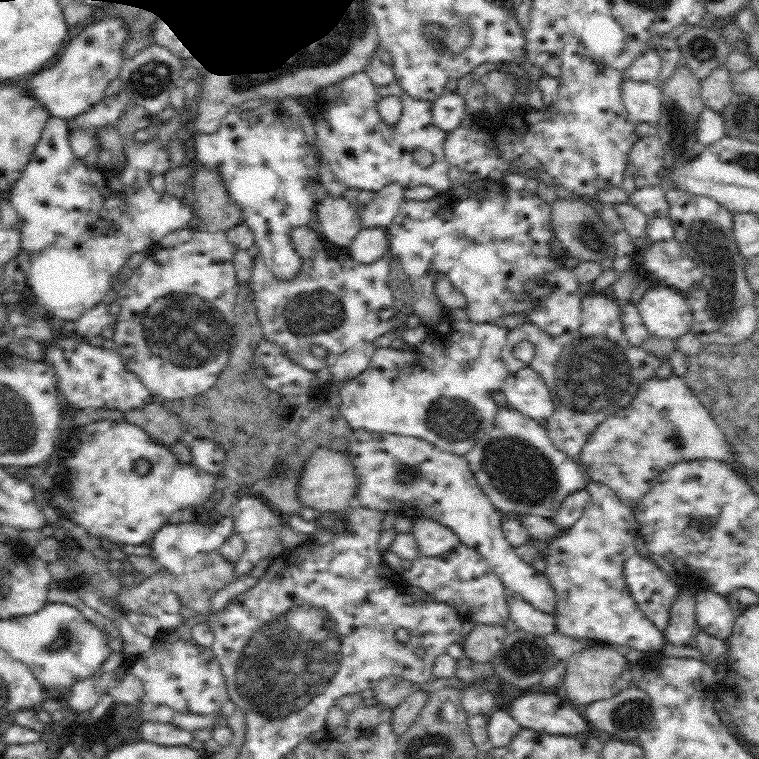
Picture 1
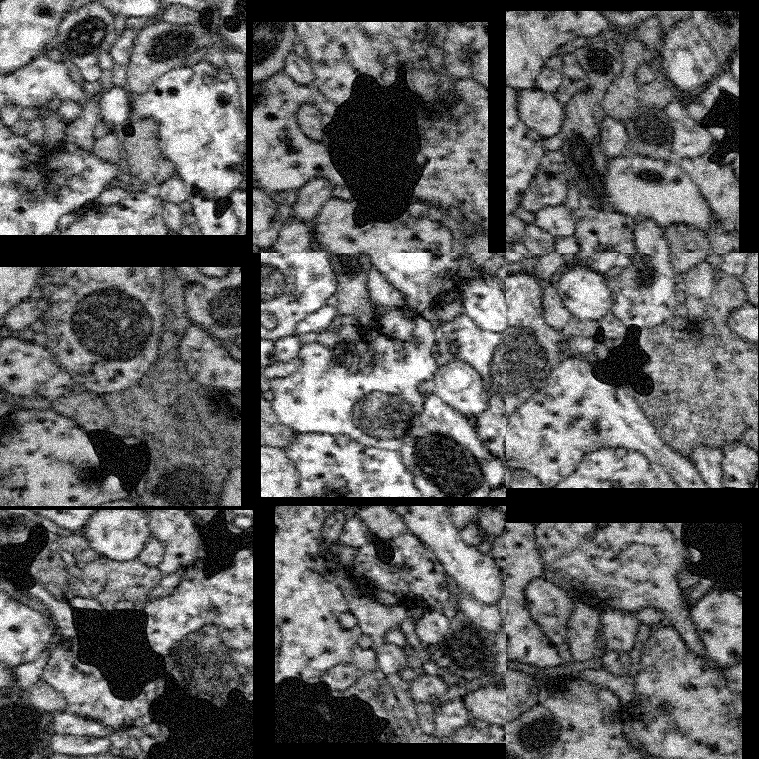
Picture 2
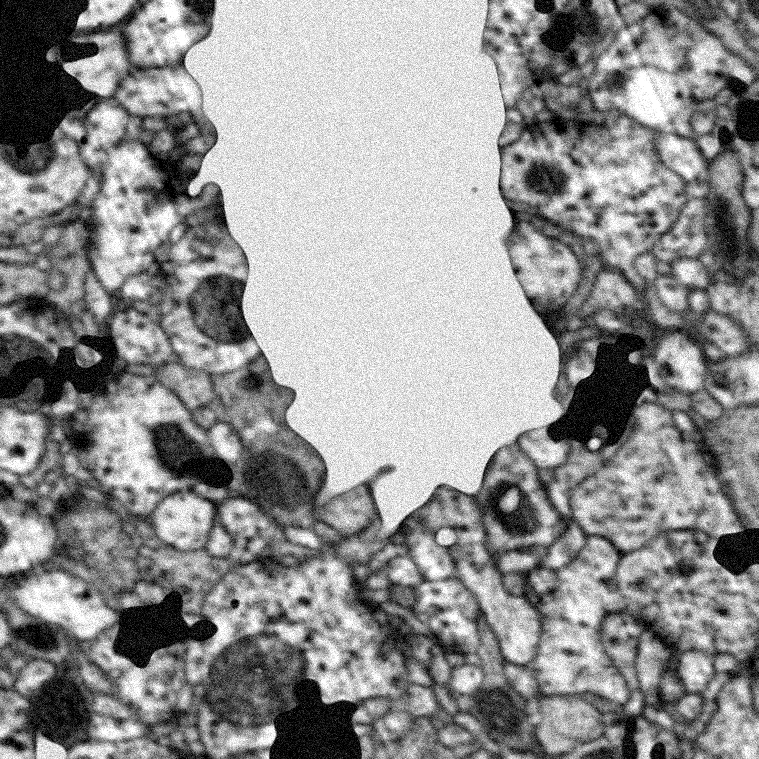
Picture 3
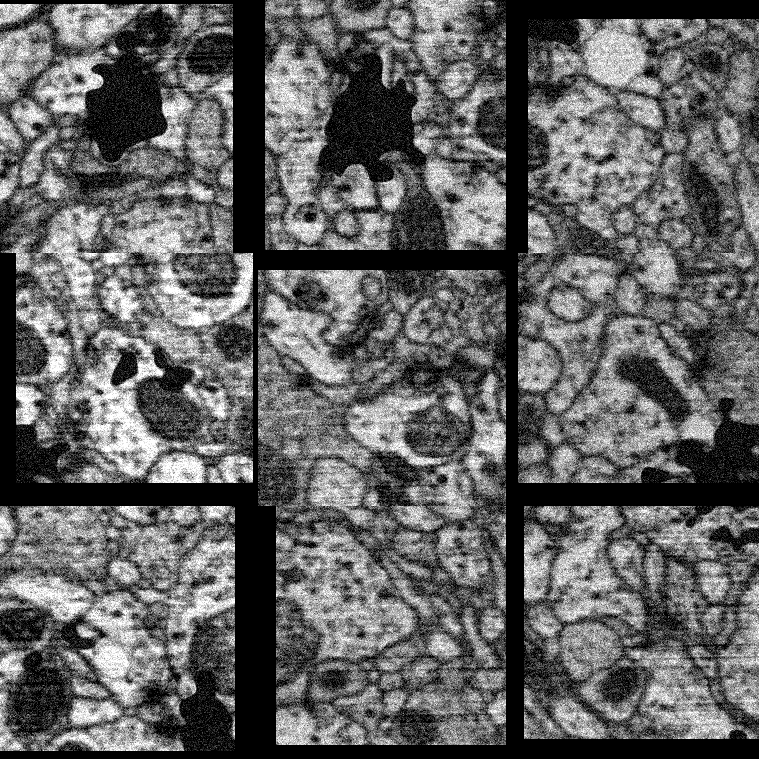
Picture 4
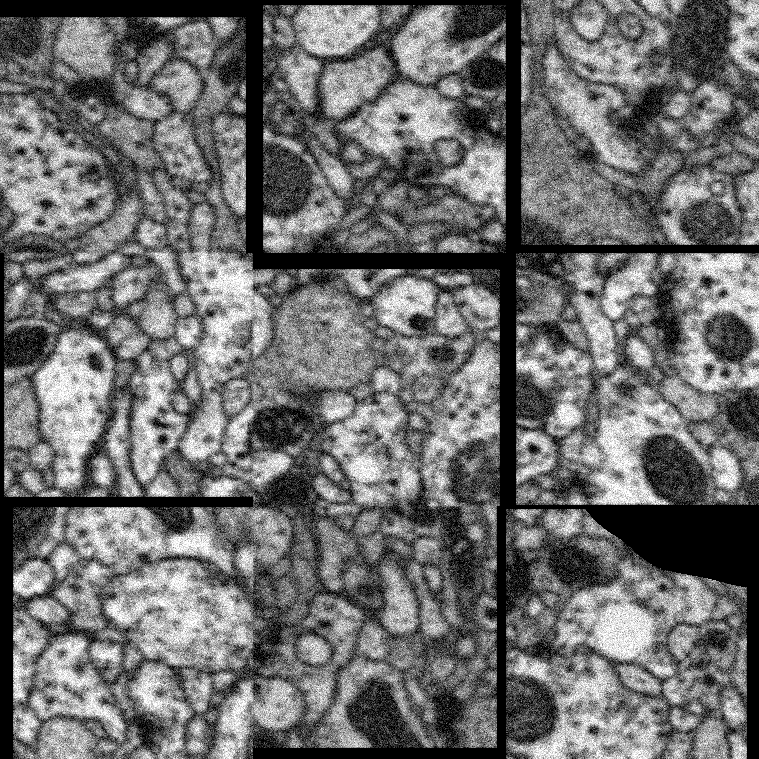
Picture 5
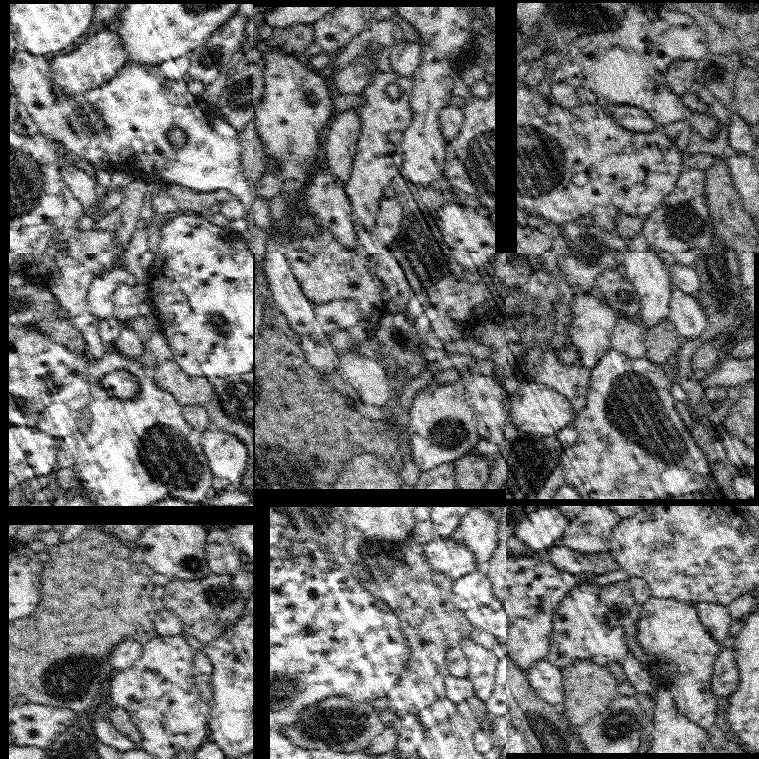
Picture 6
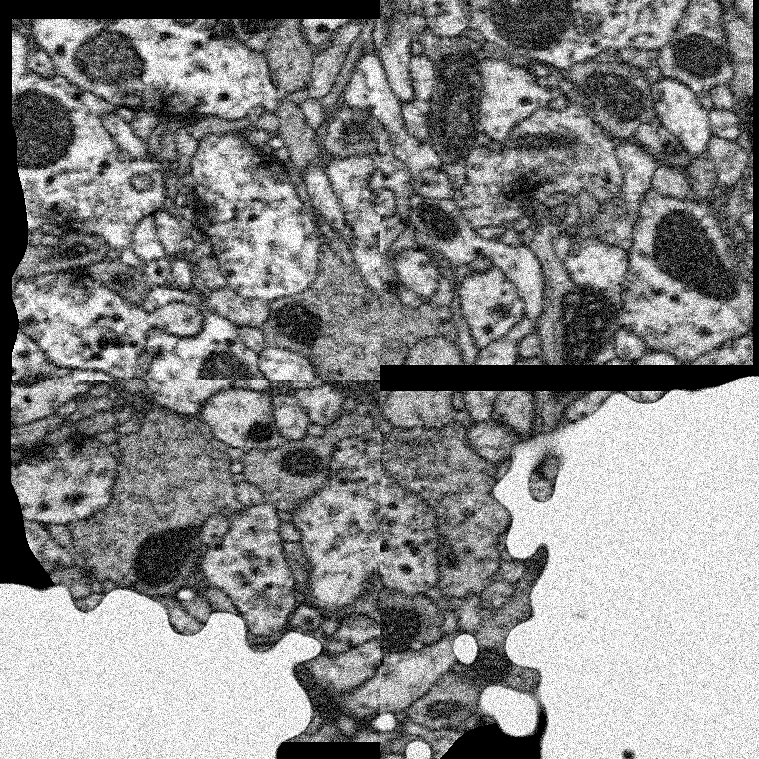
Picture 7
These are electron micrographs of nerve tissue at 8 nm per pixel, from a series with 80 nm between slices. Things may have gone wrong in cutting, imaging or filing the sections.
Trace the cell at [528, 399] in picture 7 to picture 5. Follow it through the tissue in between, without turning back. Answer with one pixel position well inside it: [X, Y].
[181, 80]

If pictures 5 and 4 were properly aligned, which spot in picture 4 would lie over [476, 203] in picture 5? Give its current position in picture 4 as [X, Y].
[160, 159]

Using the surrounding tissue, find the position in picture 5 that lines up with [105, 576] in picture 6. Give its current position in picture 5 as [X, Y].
[331, 327]

